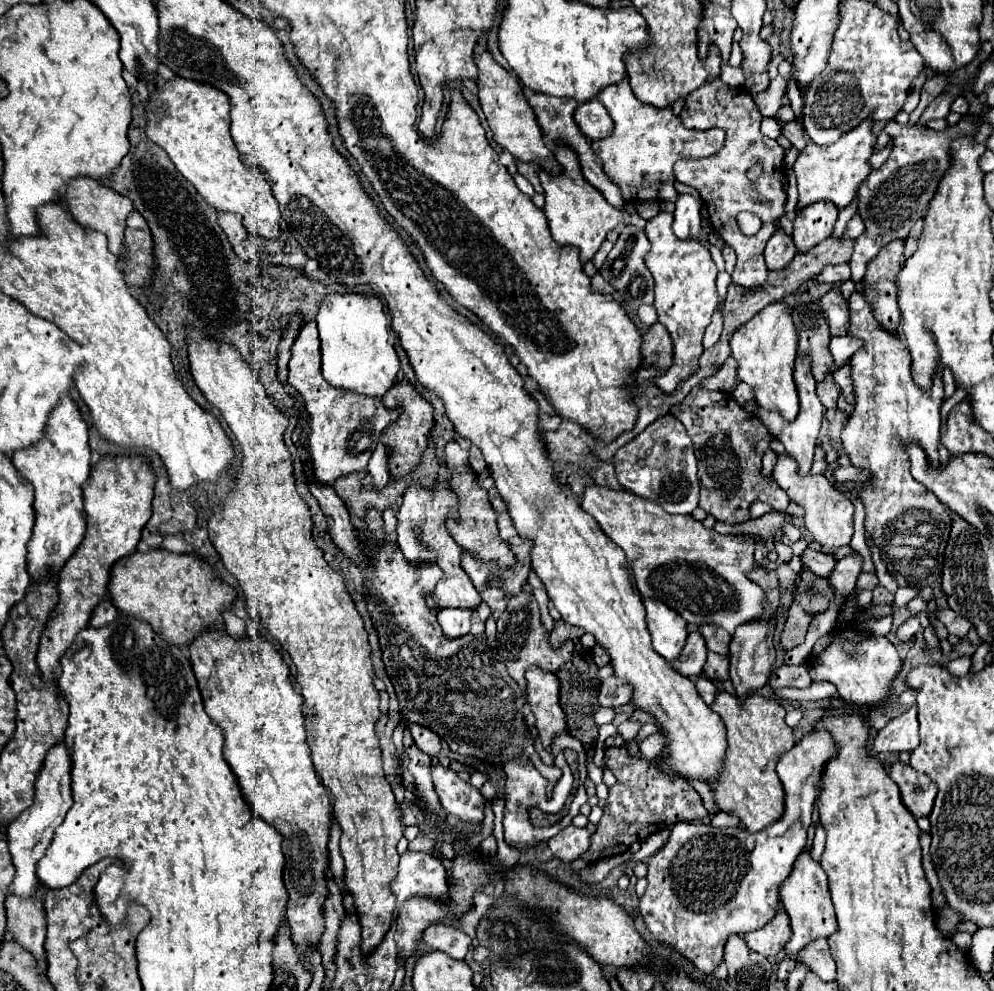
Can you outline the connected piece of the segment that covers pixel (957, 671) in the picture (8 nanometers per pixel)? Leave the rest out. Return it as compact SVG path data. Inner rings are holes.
M962 656L962 658L950 660L950 662L946 664L946 670L948 670L952 676L962 678L962 676L966 676L966 674L968 674L970 664L972 664L972 662L970 662L970 656Z

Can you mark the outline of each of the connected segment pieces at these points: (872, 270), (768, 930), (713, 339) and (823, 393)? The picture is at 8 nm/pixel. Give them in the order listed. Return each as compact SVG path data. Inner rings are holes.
M900 240L886 244L874 260L868 262L866 276L862 280L864 298L872 308L874 318L888 332L898 334L900 310L896 302L896 274L904 256L904 244Z
M778 908L776 916L764 928L748 932L744 940L750 950L770 958L770 956L778 956L778 952L784 950L784 944L790 940L790 936L792 936L792 928L788 914L782 908Z
M716 309L712 315L711 323L706 328L704 338L703 338L703 347L704 349L711 348L720 338L720 334L723 328L723 312Z
M828 372L828 376L824 378L824 382L818 382L816 392L818 392L818 398L822 400L822 404L826 408L836 408L836 400L838 400L840 390L838 390L838 386L832 380L832 372Z

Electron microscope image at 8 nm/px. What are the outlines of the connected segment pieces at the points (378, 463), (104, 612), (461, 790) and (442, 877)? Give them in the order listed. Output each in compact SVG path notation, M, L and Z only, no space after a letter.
M378 444L370 462L368 462L368 474L372 476L372 484L374 484L374 492L380 492L388 482L390 482L390 474L388 474L388 458L386 458L386 448L384 444Z
M104 600L104 602L100 602L98 608L94 610L92 620L90 620L90 626L102 628L102 626L110 624L112 620L116 620L116 616L118 616L118 612L116 612L116 608L112 606L112 602L110 602L110 600Z
M444 766L432 768L432 780L442 808L450 816L456 816L460 822L474 824L480 824L484 820L484 796L478 788L460 780L452 768Z
M407 851L402 854L392 892L398 902L426 897L448 910L446 870L436 856L426 852Z

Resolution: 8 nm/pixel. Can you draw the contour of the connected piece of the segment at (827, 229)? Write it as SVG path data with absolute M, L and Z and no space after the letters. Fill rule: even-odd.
M828 200L810 204L808 208L804 208L804 212L798 212L792 234L798 252L808 252L810 248L826 240L832 234L836 220L838 208L834 204L828 204Z

